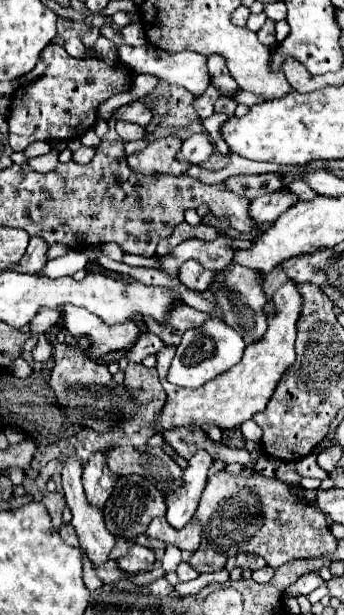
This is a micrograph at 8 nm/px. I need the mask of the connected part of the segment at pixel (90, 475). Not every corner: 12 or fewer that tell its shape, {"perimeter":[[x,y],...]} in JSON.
{"perimeter":[[103,453],[91,455],[83,469],[89,505],[103,509],[117,475]]}

